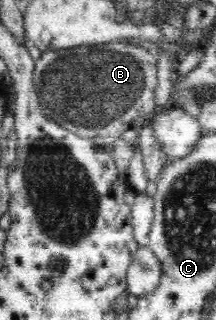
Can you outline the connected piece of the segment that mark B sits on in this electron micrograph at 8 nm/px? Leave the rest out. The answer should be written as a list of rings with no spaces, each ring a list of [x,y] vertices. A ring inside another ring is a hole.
[[[131,41],[45,50],[35,60],[32,76],[45,117],[102,148],[110,149],[124,131],[145,127],[157,110],[157,55]]]

